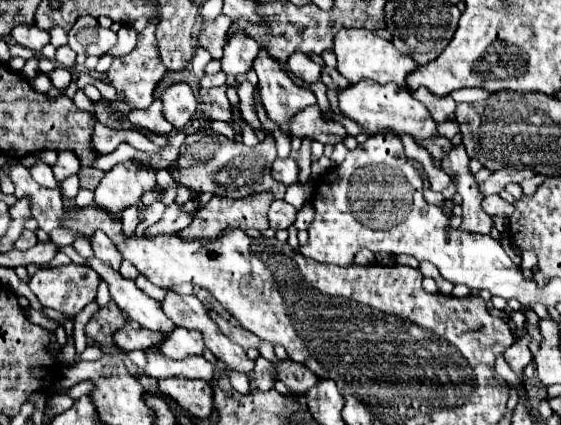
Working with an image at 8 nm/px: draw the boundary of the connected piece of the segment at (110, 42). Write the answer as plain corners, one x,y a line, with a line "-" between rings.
80,17
68,31
68,47
84,55
104,55
116,45
116,33
98,25
94,17

